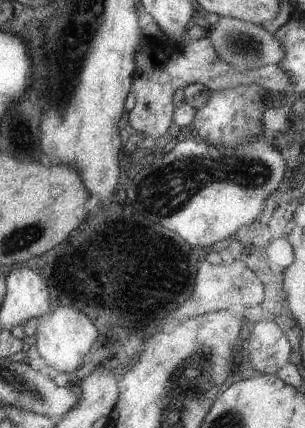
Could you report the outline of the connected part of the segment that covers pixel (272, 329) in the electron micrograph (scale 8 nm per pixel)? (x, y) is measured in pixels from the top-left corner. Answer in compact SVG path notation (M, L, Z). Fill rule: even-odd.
M255 321L247 345L241 348L251 367L264 375L273 375L288 362L289 352L288 338L279 330L279 325L271 321Z

